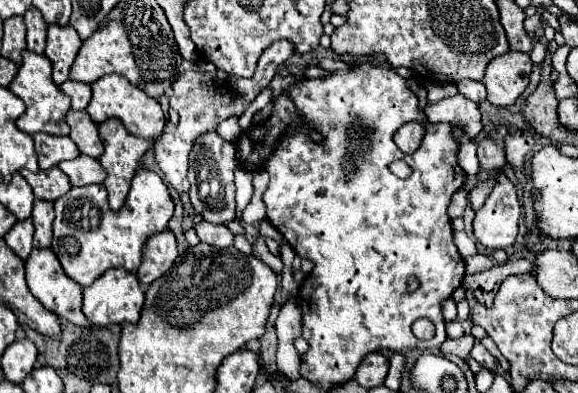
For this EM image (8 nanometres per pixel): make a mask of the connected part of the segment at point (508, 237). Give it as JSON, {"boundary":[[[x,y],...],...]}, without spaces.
{"boundary":[[[497,169],[497,183],[485,205],[475,213],[473,231],[477,241],[491,251],[511,247],[517,239],[519,215],[521,205],[515,185],[507,179],[503,169]]]}

